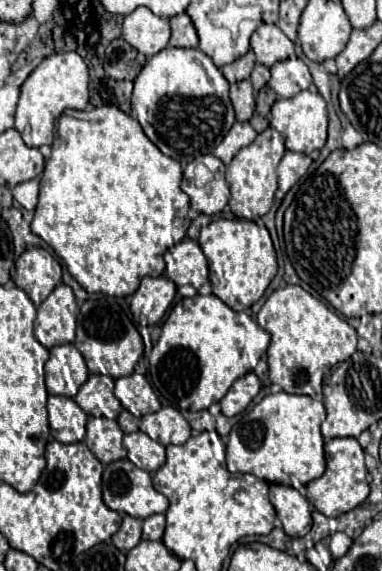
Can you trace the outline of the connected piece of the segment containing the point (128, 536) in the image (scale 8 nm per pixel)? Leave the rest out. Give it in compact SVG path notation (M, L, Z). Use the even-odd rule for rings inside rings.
M125 516L119 532L113 536L113 544L119 550L127 552L127 550L135 548L139 544L139 540L141 540L141 520L133 518L133 516Z

